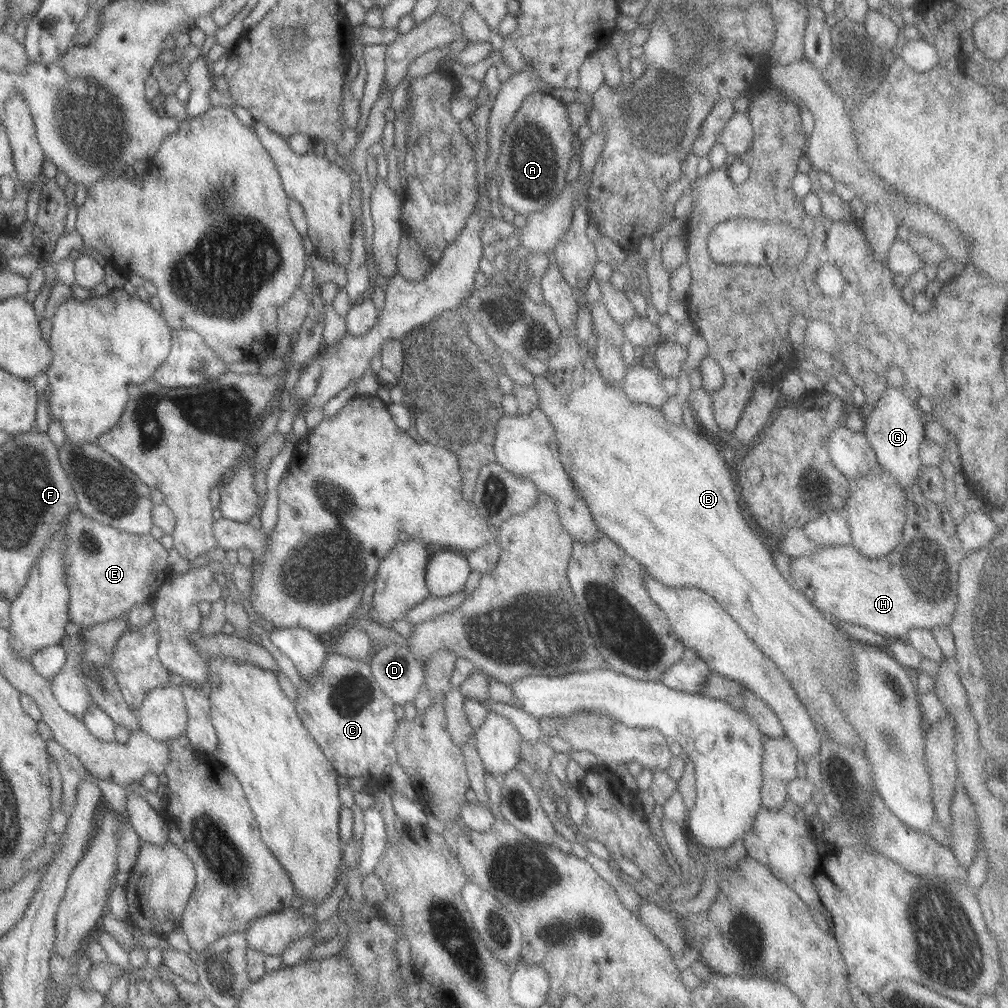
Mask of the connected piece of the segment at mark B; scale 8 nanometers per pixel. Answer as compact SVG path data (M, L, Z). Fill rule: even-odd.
M551 260L538 282L542 302L551 308L562 332L555 356L544 361L547 375L534 376L531 389L537 395L537 409L553 428L564 471L573 488L580 492L598 533L639 563L653 580L671 588L696 588L711 596L761 654L779 669L813 724L821 725L832 741L862 752L862 742L836 708L831 691L824 686L825 679L831 679L839 688L852 685L847 637L836 626L831 626L828 617L817 612L799 590L792 589L773 566L769 550L749 528L739 510L741 505L737 506L736 484L727 470L723 450L717 450L721 447L713 444L712 439L701 431L686 429L682 423L674 425L667 422L660 409L627 401L621 386L607 385L595 368L594 360L587 355L586 345L580 348L577 336L574 336L574 322L579 308L570 286Z

